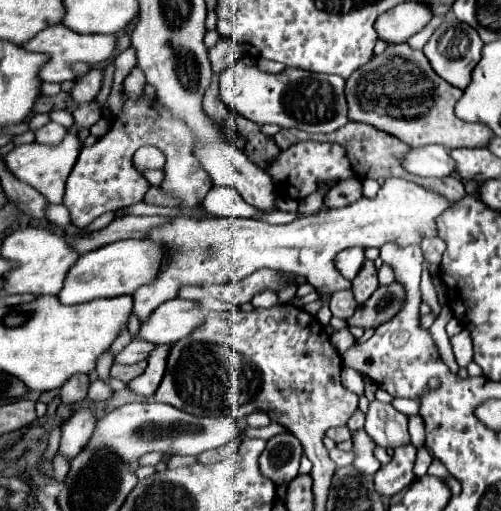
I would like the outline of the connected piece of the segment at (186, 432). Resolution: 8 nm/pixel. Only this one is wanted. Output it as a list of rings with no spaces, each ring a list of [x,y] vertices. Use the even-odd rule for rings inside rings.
[[[133,402],[115,408],[101,420],[97,420],[93,438],[89,438],[89,450],[111,450],[123,462],[137,462],[147,452],[161,452],[165,456],[197,456],[203,450],[225,446],[235,434],[241,434],[241,426],[233,418],[199,418],[179,408],[159,402]]]

